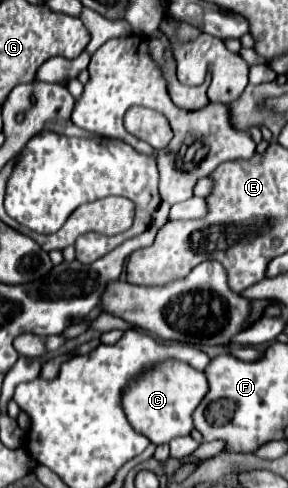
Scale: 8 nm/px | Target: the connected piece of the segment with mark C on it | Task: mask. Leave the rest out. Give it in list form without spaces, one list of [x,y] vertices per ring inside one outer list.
[[[163,363],[157,367],[157,371],[151,371],[143,375],[137,383],[129,385],[123,395],[123,409],[133,425],[135,431],[145,435],[151,443],[163,445],[169,443],[175,437],[191,435],[193,427],[193,411],[205,399],[209,393],[209,381],[205,379],[205,373],[181,363]]]

